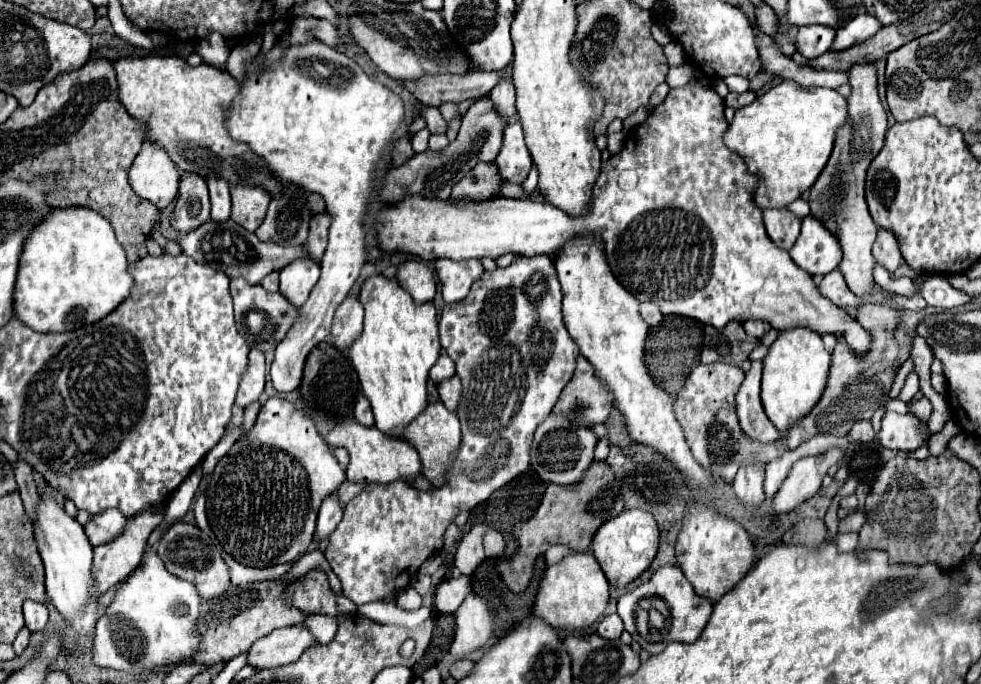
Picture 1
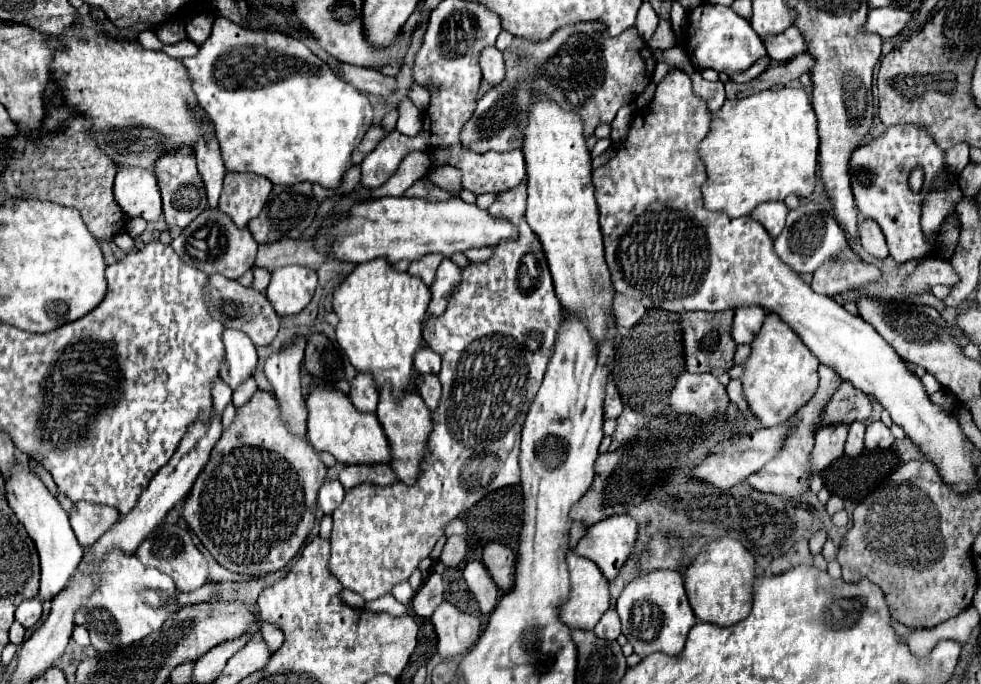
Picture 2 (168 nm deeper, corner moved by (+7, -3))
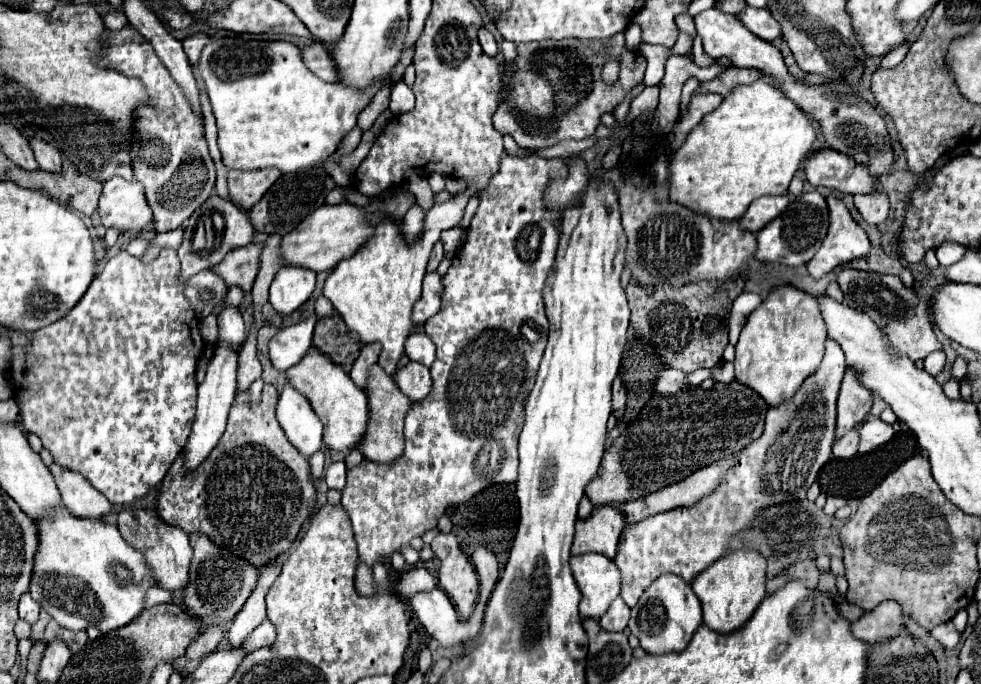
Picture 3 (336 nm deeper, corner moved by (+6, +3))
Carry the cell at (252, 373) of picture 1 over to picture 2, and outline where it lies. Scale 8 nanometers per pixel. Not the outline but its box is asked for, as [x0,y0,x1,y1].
[223,330,257,390]

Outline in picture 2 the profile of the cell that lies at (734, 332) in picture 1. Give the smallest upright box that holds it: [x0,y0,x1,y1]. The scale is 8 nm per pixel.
[681,310,737,376]

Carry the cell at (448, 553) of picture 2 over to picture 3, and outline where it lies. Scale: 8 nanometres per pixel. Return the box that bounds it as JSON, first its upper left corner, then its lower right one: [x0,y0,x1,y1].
[430,534,480,622]

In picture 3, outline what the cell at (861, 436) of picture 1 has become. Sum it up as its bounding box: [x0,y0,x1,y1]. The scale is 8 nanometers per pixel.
[832,430,858,458]

